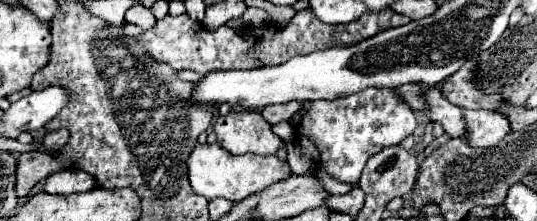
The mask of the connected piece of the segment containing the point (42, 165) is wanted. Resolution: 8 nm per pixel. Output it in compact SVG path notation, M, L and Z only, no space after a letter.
M33 151L33 153L23 153L17 163L17 195L27 197L31 189L45 177L63 171L65 165L61 165L53 155Z

